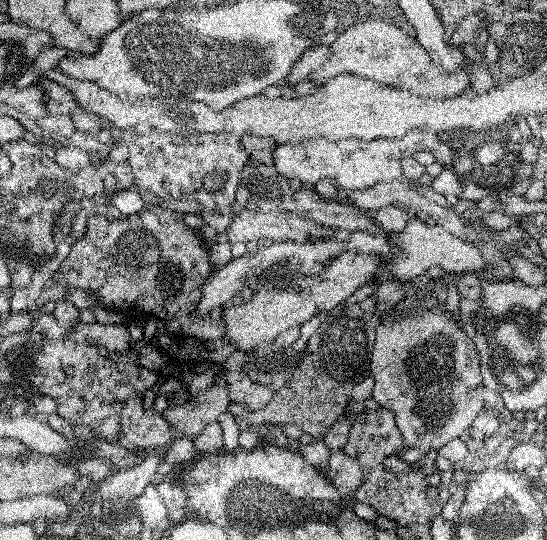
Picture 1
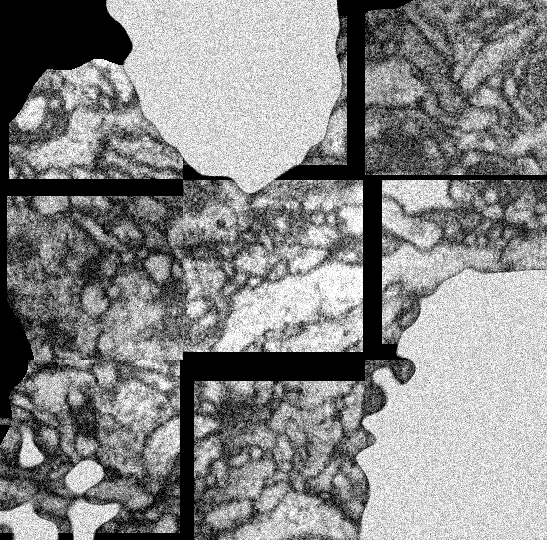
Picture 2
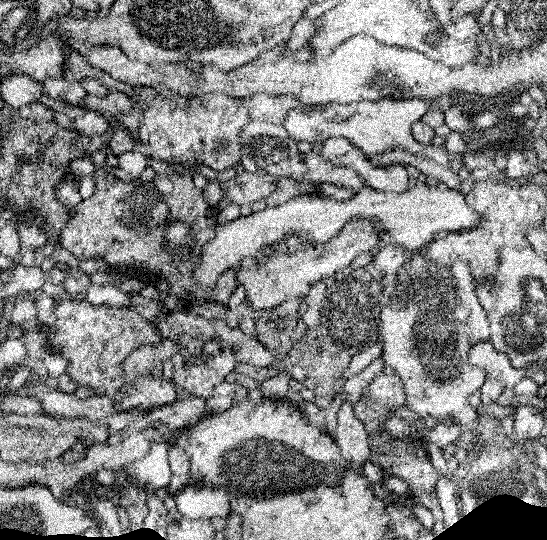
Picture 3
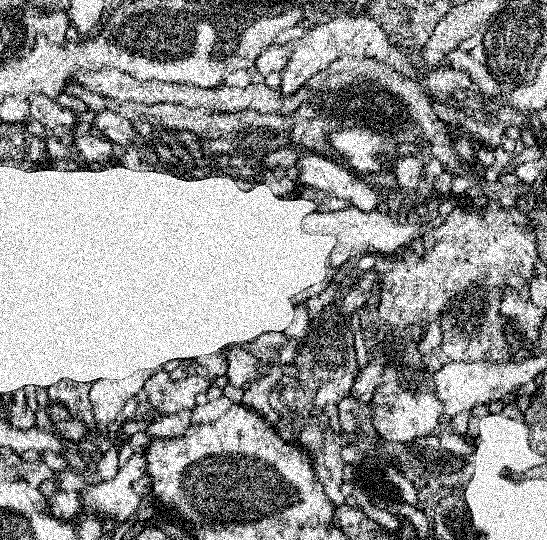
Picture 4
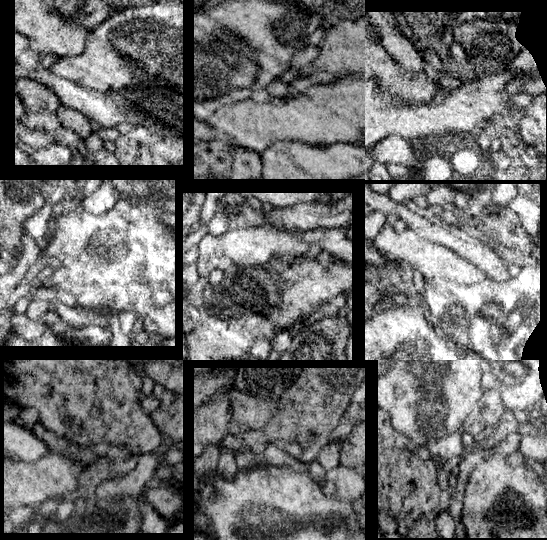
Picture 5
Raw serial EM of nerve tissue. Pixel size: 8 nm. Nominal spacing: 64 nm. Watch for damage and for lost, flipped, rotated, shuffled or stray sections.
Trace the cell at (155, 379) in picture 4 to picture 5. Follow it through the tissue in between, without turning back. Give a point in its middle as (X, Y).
(209, 425)

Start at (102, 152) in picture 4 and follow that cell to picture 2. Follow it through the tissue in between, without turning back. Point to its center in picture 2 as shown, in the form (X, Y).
(126, 231)

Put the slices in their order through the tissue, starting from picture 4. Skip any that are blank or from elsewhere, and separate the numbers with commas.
4, 2, 3, 1, 5

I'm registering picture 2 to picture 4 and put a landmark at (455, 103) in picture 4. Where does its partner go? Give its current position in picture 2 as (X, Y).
(487, 143)

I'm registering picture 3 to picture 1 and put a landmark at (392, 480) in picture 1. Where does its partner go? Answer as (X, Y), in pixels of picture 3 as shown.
(399, 444)

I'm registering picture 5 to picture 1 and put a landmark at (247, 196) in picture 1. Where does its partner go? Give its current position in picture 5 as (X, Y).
(209, 215)

